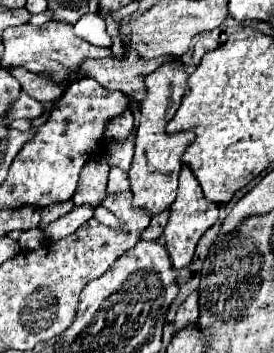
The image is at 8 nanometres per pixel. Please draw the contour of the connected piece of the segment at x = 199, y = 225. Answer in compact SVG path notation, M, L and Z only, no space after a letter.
M184 165L182 173L180 173L180 185L178 185L178 197L170 207L170 221L164 229L164 239L166 239L166 249L170 253L170 259L174 263L176 269L184 269L192 263L194 257L194 249L200 241L200 237L218 221L218 205L208 201L202 195L202 189L196 181L196 177L192 175L192 171Z

